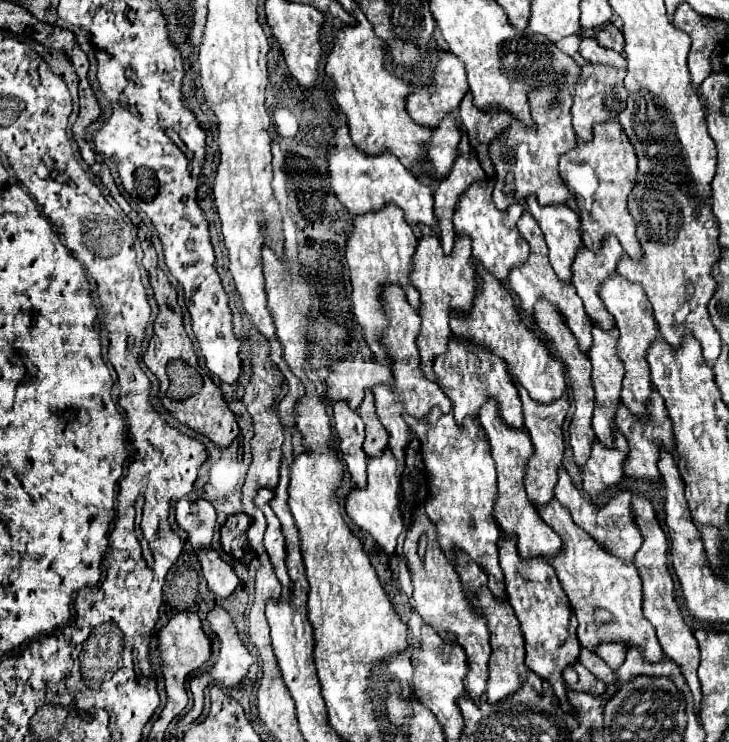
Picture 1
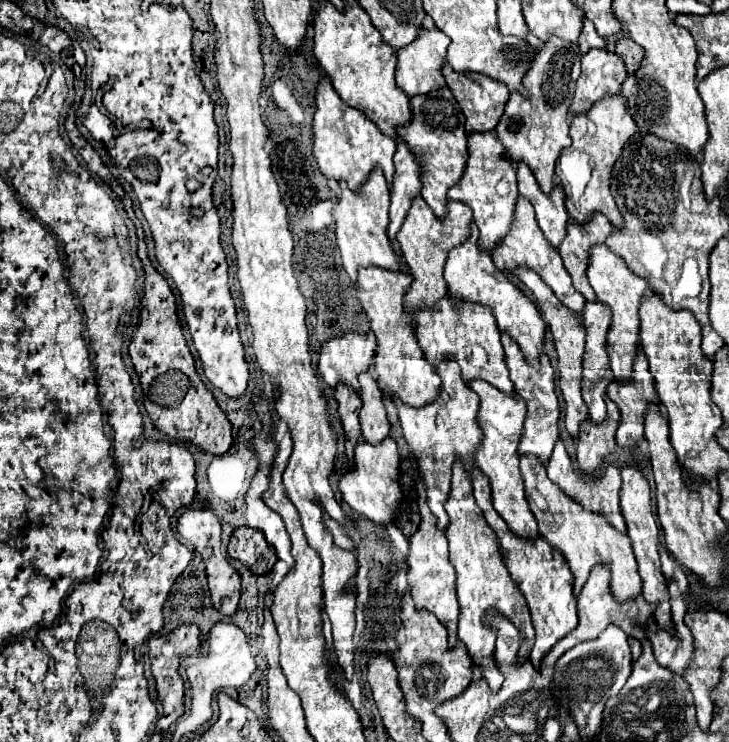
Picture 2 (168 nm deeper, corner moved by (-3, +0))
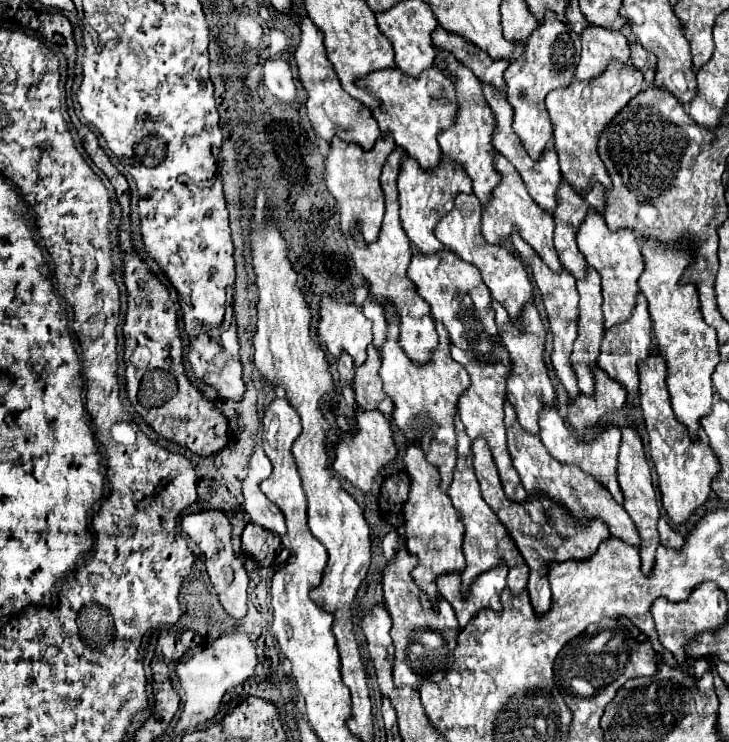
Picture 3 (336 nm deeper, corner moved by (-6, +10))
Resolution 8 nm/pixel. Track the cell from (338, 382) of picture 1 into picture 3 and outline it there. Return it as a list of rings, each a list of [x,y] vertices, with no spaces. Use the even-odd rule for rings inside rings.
[[[324,297],[318,335],[336,359],[348,353],[354,365],[360,367],[366,361],[366,347],[372,343],[372,321],[356,305]]]

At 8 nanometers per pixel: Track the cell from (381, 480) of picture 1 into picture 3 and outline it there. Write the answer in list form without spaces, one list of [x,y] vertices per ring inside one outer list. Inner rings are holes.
[[[356,409],[356,427],[358,427],[358,433],[352,439],[342,439],[338,443],[336,461],[334,461],[332,469],[340,477],[348,479],[356,489],[360,489],[364,493],[372,493],[374,479],[380,475],[382,467],[392,463],[398,455],[398,449],[394,443],[394,431],[390,427],[390,421],[382,413],[362,411],[362,409]]]

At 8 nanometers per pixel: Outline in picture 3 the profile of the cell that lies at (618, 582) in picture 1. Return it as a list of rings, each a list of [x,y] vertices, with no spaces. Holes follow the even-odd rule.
[[[510,403],[506,405],[504,411],[506,411],[504,421],[506,421],[506,429],[508,429],[508,451],[512,455],[512,463],[520,475],[520,481],[522,481],[526,493],[528,495],[544,493],[554,503],[562,505],[574,523],[586,523],[592,519],[602,519],[608,525],[608,531],[612,537],[618,537],[624,543],[638,547],[640,545],[638,529],[636,529],[634,521],[630,519],[630,515],[624,511],[624,507],[620,507],[612,499],[612,495],[600,483],[596,483],[592,477],[588,477],[584,471],[576,469],[574,465],[564,465],[564,463],[558,463],[556,459],[552,459],[550,453],[544,449],[540,437],[530,435],[520,427],[520,423],[516,421],[516,413],[514,413]]]

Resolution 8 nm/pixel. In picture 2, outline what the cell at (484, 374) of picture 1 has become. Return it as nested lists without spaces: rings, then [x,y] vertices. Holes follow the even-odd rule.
[[[445,295],[431,309],[419,309],[415,313],[415,323],[417,323],[415,331],[419,345],[425,357],[429,359],[429,363],[437,367],[439,361],[453,359],[459,363],[465,381],[485,379],[487,383],[495,385],[507,395],[515,391],[505,365],[505,353],[499,341],[497,323],[489,307],[481,303],[465,303],[463,299],[453,299],[451,295]],[[484,353],[487,353],[487,357],[484,357]]]

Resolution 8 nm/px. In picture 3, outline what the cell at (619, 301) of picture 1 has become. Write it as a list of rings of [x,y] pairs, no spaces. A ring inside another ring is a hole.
[[[590,213],[584,221],[584,225],[580,225],[576,241],[578,241],[578,249],[586,257],[588,265],[594,267],[602,277],[604,329],[610,329],[614,325],[628,321],[628,317],[636,305],[638,291],[640,291],[638,289],[638,277],[644,273],[644,257],[640,253],[638,237],[634,233],[628,233],[628,229],[624,229],[620,233],[612,233],[606,227],[606,221],[602,215]]]

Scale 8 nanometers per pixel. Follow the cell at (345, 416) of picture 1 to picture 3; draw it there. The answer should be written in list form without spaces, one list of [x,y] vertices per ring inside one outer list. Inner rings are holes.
[[[346,353],[338,359],[338,373],[340,373],[340,383],[350,387],[354,381],[354,363],[352,357],[348,357]]]

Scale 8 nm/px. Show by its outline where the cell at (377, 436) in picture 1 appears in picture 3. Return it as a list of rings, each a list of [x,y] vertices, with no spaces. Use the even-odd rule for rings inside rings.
[[[370,345],[366,363],[356,369],[354,377],[356,405],[364,411],[380,411],[382,415],[390,415],[394,405],[392,399],[388,399],[386,393],[382,391],[382,381],[378,371],[380,371],[380,353]]]

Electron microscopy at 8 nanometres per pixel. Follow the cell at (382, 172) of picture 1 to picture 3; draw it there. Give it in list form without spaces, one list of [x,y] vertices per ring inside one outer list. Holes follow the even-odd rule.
[[[308,17],[300,23],[300,29],[302,29],[302,37],[300,37],[300,45],[296,49],[296,63],[298,63],[300,79],[308,91],[306,109],[308,109],[308,117],[312,121],[316,135],[322,137],[326,143],[330,143],[332,137],[340,137],[342,141],[358,143],[364,151],[372,149],[372,143],[382,137],[372,111],[342,89],[338,75],[326,57],[320,29]]]

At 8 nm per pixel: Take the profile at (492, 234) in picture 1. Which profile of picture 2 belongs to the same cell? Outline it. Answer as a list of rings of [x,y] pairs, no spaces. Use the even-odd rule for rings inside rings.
[[[495,131],[469,133],[467,151],[469,159],[465,163],[465,175],[461,175],[461,179],[447,191],[447,197],[463,201],[473,209],[473,219],[479,229],[479,247],[485,251],[493,251],[497,243],[507,235],[513,221],[513,209],[519,195],[515,167],[505,157],[505,147],[501,147]]]

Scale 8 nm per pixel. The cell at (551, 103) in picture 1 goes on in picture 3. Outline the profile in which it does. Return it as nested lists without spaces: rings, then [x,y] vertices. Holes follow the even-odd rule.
[[[548,13],[542,25],[534,29],[534,33],[526,41],[526,51],[520,57],[520,61],[512,61],[510,67],[504,73],[506,79],[506,93],[508,93],[508,103],[514,109],[514,123],[512,129],[520,135],[528,155],[538,161],[542,153],[546,151],[552,135],[554,135],[554,125],[546,109],[546,95],[554,89],[564,89],[572,83],[576,65],[580,61],[580,49],[582,41],[580,35],[574,33],[566,23],[558,21]]]

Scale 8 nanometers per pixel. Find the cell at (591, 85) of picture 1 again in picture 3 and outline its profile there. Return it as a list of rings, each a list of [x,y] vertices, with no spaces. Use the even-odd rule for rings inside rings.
[[[590,25],[582,35],[582,57],[576,67],[578,81],[592,81],[608,69],[612,61],[630,61],[630,47],[620,31]]]

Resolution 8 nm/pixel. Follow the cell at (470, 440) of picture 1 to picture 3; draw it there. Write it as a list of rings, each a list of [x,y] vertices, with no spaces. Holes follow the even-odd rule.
[[[386,315],[388,319],[388,337],[382,345],[380,357],[380,377],[384,383],[384,393],[394,401],[394,423],[400,431],[408,437],[408,441],[416,447],[420,447],[426,455],[426,461],[436,465],[442,475],[442,491],[448,491],[452,469],[456,465],[456,451],[454,451],[454,415],[456,415],[456,403],[464,389],[470,387],[468,371],[460,363],[456,363],[450,355],[450,337],[448,331],[442,325],[436,325],[440,343],[436,351],[432,353],[432,361],[426,367],[414,365],[404,351],[398,347],[398,319],[392,315]]]

